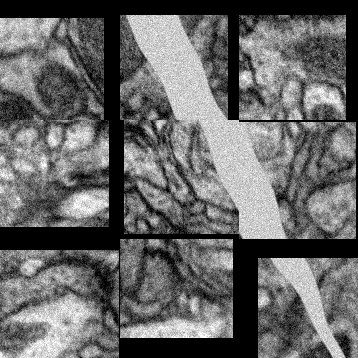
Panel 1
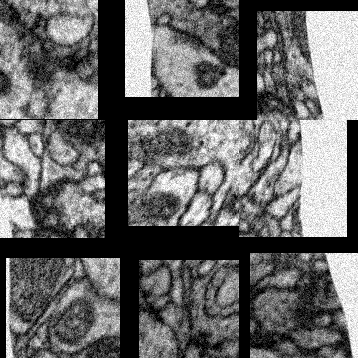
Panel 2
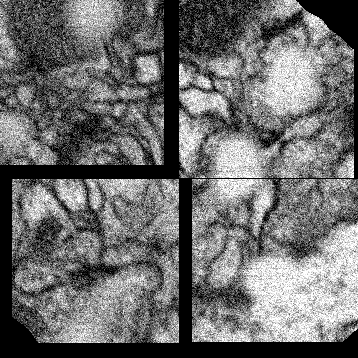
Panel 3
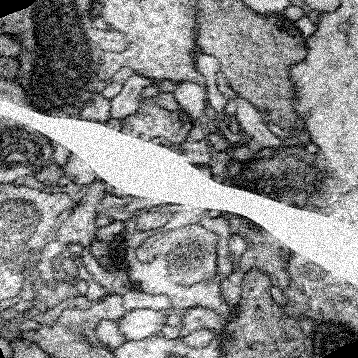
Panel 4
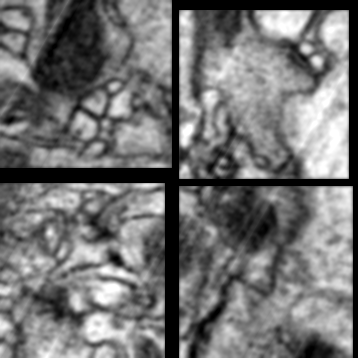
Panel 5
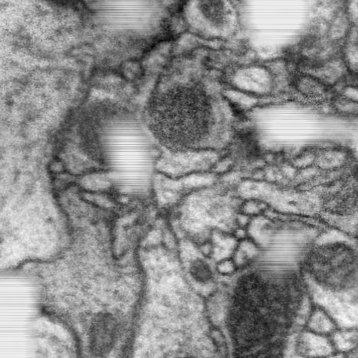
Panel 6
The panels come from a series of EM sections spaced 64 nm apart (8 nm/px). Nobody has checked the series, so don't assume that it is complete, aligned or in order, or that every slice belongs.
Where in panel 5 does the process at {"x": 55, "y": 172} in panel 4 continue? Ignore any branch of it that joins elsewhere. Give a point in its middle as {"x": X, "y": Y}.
{"x": 45, "y": 128}

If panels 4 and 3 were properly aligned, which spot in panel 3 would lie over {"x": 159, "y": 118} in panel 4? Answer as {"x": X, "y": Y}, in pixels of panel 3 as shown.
{"x": 194, "y": 138}

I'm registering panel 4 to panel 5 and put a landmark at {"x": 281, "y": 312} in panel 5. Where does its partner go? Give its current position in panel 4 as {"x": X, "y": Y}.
{"x": 300, "y": 307}

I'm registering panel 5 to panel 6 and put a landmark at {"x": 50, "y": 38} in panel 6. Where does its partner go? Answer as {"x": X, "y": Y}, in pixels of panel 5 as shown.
{"x": 318, "y": 310}

